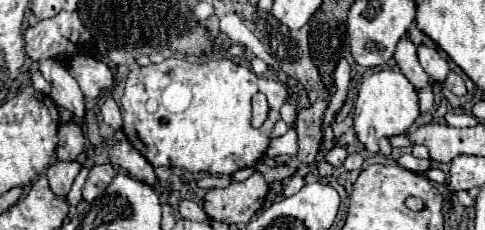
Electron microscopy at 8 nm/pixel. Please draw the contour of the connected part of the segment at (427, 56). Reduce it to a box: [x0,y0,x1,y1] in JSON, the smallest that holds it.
[417,45,449,83]

